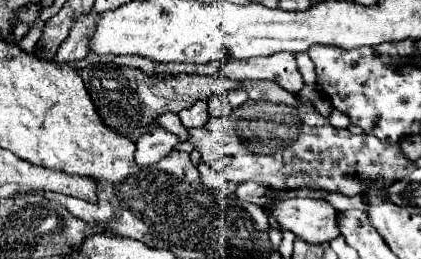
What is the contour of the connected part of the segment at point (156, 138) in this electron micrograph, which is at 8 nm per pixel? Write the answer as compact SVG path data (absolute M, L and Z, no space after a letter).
M157 128L153 132L147 132L137 142L135 162L139 162L139 166L155 164L163 156L167 156L177 144L179 144L179 138L165 128Z

